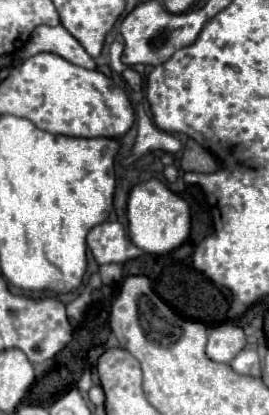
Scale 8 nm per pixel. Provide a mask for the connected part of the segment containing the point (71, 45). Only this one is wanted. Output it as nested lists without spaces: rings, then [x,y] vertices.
[[[41,25],[33,31],[31,39],[27,41],[27,45],[23,47],[21,51],[21,59],[27,59],[35,53],[41,53],[41,51],[49,51],[49,53],[55,53],[55,55],[61,55],[63,59],[75,63],[75,65],[81,65],[81,67],[87,67],[87,69],[95,69],[95,61],[87,55],[87,51],[81,47],[81,43],[63,27],[63,25],[57,25],[57,27],[47,27],[47,25]]]

